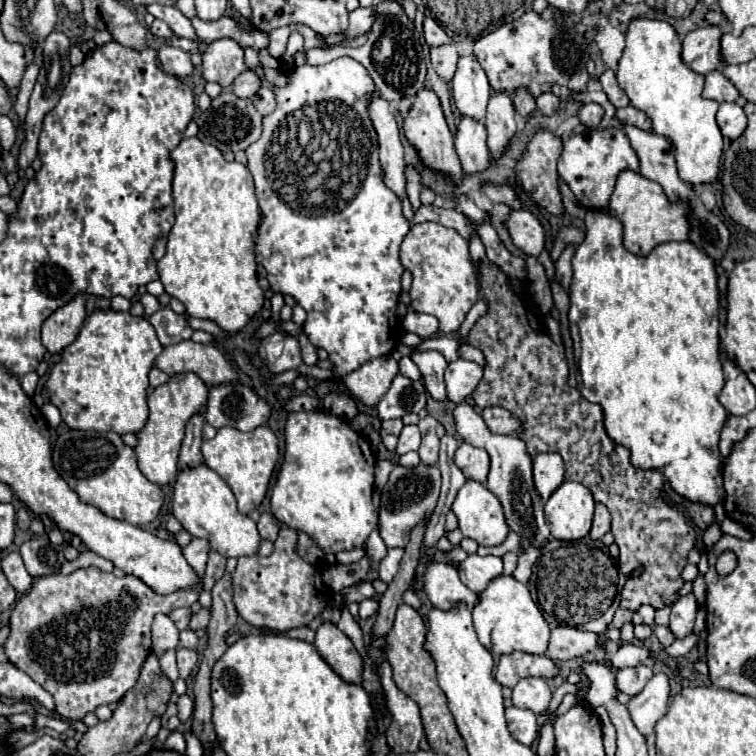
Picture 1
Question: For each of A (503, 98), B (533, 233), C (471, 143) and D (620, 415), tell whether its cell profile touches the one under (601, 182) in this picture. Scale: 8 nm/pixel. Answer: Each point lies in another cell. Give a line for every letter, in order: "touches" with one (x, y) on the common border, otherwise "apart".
A: apart
B: apart
C: apart
D: touches (597, 209)

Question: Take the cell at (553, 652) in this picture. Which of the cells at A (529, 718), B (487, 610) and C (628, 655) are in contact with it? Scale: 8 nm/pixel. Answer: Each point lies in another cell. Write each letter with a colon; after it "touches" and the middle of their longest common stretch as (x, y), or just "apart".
A: apart
B: touches (548, 641)
C: apart

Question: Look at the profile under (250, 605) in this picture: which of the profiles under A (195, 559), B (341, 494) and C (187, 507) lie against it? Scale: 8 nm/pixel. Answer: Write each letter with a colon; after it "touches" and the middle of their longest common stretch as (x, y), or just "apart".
A: apart
B: touches (289, 527)
C: touches (247, 555)

